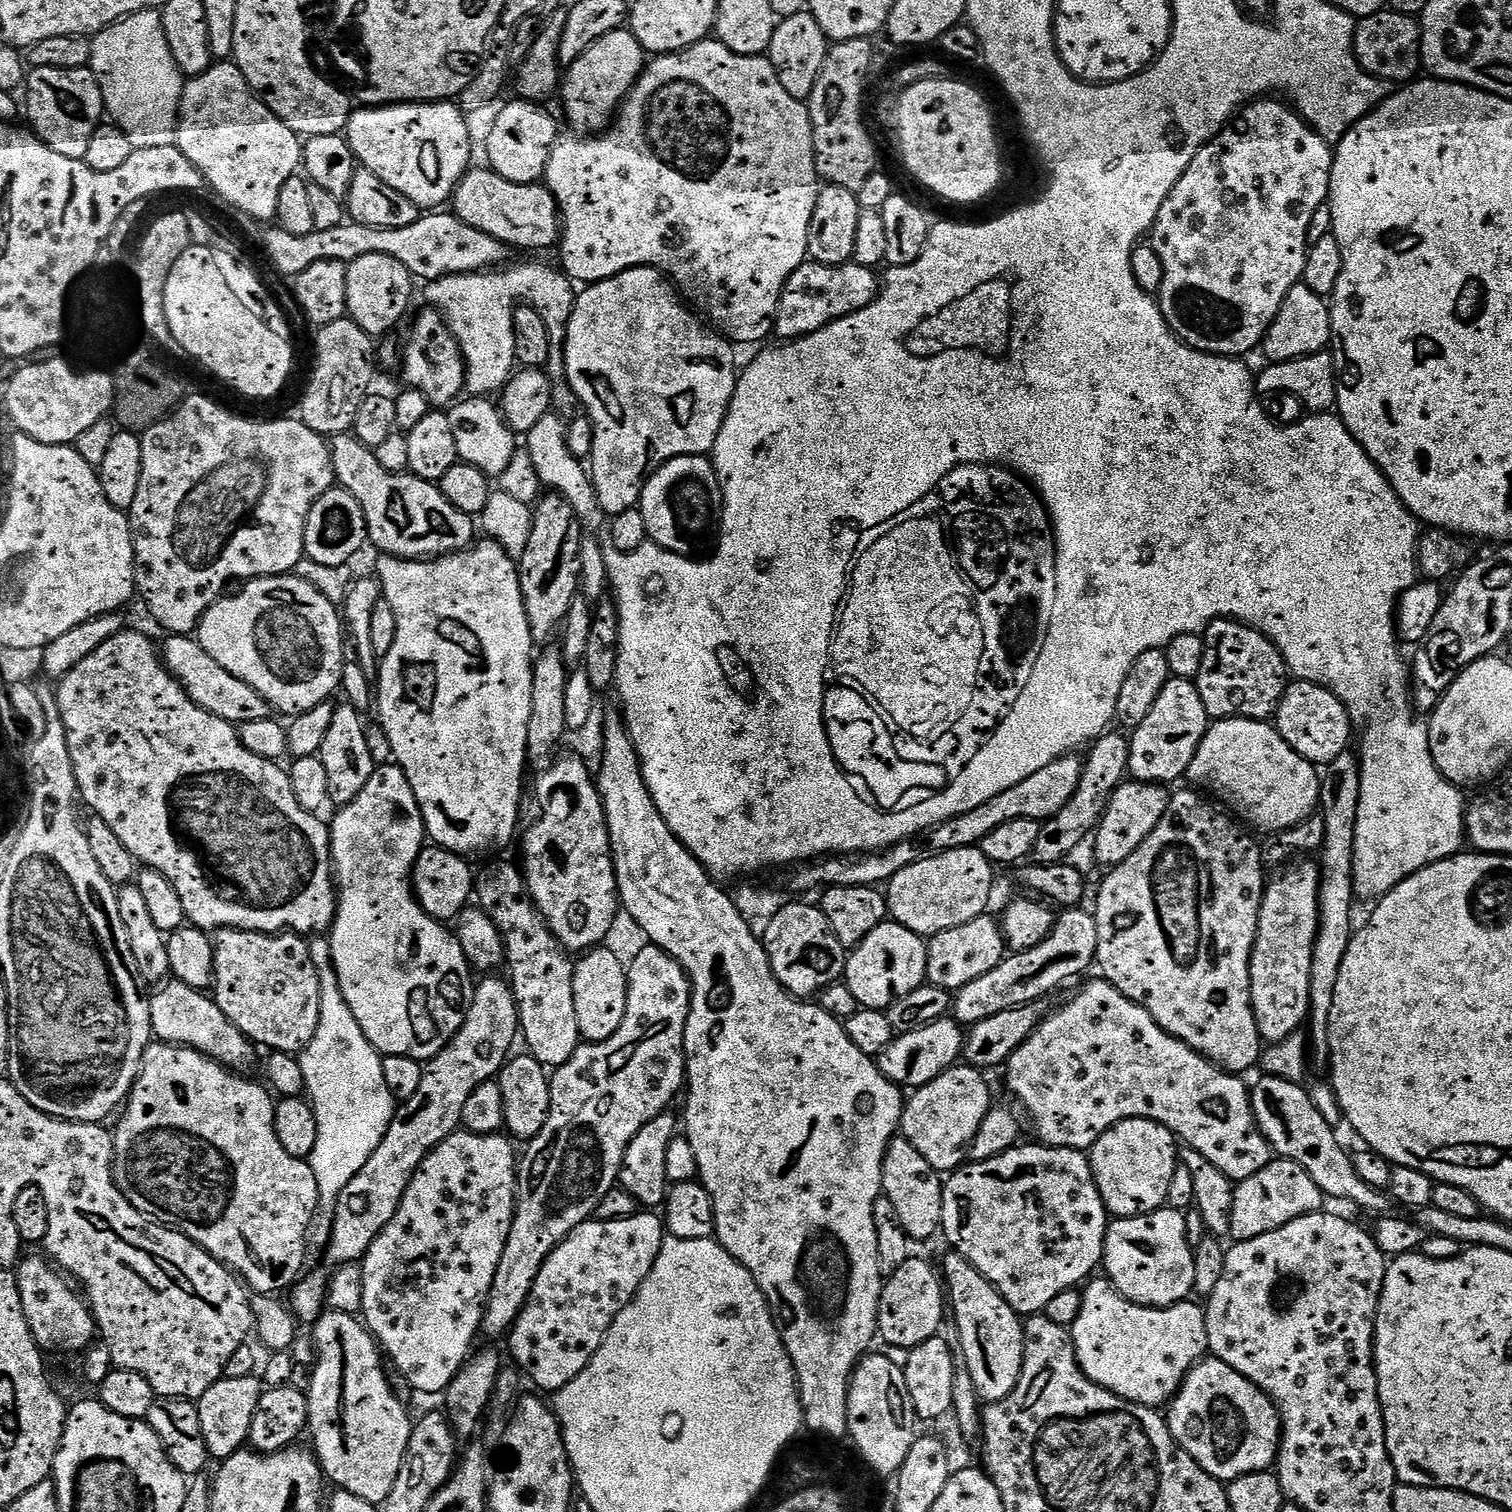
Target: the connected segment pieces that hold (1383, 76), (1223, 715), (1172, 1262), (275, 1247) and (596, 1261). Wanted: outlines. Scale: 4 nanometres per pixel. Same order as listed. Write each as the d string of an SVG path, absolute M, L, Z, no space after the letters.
M1381 10L1372 16L1365 16L1356 25L1356 36L1352 39L1352 47L1356 54L1356 61L1359 62L1364 71L1376 77L1381 82L1387 80L1400 80L1408 82L1417 75L1416 71L1421 71L1422 61L1420 59L1420 29L1421 21L1415 16L1398 14L1391 10Z
M1216 620L1208 625L1202 633L1204 637L1204 653L1202 654L1202 670L1198 670L1194 681L1198 694L1202 698L1202 706L1206 706L1206 714L1213 721L1230 720L1233 716L1241 716L1247 720L1263 720L1275 717L1276 708L1280 705L1284 691L1290 683L1290 673L1282 654L1256 628L1242 624L1238 620Z
M1165 1206L1144 1216L1113 1219L1104 1243L1102 1268L1108 1271L1112 1287L1127 1300L1150 1308L1168 1308L1193 1295L1193 1251L1186 1238L1184 1212Z
M163 1042L149 1043L144 1051L144 1063L140 1065L140 1074L136 1077L128 1099L123 1105L124 1117L120 1125L114 1128L116 1142L116 1155L114 1157L114 1175L120 1192L134 1205L144 1216L156 1220L168 1228L175 1228L184 1236L189 1236L198 1246L202 1246L214 1259L221 1264L227 1264L233 1272L242 1277L243 1283L253 1293L260 1294L265 1291L264 1284L285 1284L291 1286L300 1279L305 1271L304 1259L308 1256L308 1227L312 1219L318 1216L320 1206L320 1191L316 1175L308 1160L299 1160L290 1154L282 1142L278 1142L278 1134L274 1128L274 1096L263 1084L255 1084L247 1080L247 1075L237 1074L229 1070L223 1064L212 1060L211 1057L194 1048L182 1048L178 1044L166 1044Z
M640 1210L637 1211L635 1216L627 1216L621 1220L597 1220L593 1218L587 1220L585 1224L578 1225L578 1227L548 1255L546 1262L542 1266L542 1270L538 1270L538 1278L530 1290L530 1298L526 1302L526 1306L521 1310L515 1324L512 1325L511 1332L509 1332L506 1337L508 1348L512 1351L513 1358L516 1359L517 1365L515 1364L515 1367L519 1369L527 1379L529 1376L529 1378L541 1388L541 1390L539 1389L541 1393L549 1392L549 1394L555 1394L559 1392L561 1388L565 1388L570 1382L574 1382L574 1378L578 1378L578 1374L582 1374L582 1370L586 1370L586 1366L594 1358L594 1354L598 1354L598 1350L602 1346L602 1342L606 1338L610 1326L614 1326L618 1314L622 1310L626 1310L626 1306L634 1298L634 1294L638 1294L642 1282L646 1282L646 1274L650 1274L650 1270L662 1250L662 1242L664 1241L665 1235L666 1229L663 1219L652 1210Z

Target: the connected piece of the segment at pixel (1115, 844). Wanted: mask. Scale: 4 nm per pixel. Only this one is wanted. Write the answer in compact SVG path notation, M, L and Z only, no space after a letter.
M1129 779L1119 784L1112 792L1104 814L1100 817L1094 833L1094 856L1098 863L1113 868L1126 860L1146 842L1146 838L1158 826L1162 814L1166 814L1170 792L1162 784L1143 784L1140 780Z

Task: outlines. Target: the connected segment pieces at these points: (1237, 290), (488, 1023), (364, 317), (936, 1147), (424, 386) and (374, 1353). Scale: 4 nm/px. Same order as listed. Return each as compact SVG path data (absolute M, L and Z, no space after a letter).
M1257 98L1243 105L1234 123L1194 154L1162 202L1150 233L1151 246L1158 250L1164 271L1158 293L1160 312L1179 340L1199 352L1233 358L1261 347L1286 294L1303 281L1310 218L1328 199L1333 155L1315 128L1280 98Z
M488 974L481 979L484 981L476 984L472 1005L458 1034L438 1055L424 1064L424 1077L414 1093L414 1098L403 1101L395 1109L390 1126L378 1150L370 1154L370 1162L366 1162L366 1166L362 1166L362 1170L358 1170L358 1174L348 1183L346 1190L342 1190L336 1203L336 1210L330 1216L333 1224L332 1237L328 1240L328 1260L336 1264L335 1266L352 1266L363 1261L374 1238L378 1238L390 1222L390 1218L394 1218L420 1164L447 1136L451 1136L461 1127L462 1110L470 1094L474 1094L474 1090L478 1090L478 1086L482 1086L488 1080L499 1077L500 1069L508 1063L510 1053L513 1051L511 1050L512 1043L518 1040L520 1015L511 983L504 978L499 980L498 977L499 975L496 974Z
M366 254L358 258L354 263L348 265L346 274L346 302L348 303L348 316L362 330L366 330L373 338L384 336L404 315L408 312L408 307L412 304L412 283L414 277L411 272L402 266L394 258L386 254Z
M953 1066L947 1072L934 1078L929 1084L915 1089L907 1097L904 1105L904 1119L902 1121L902 1136L908 1140L930 1166L934 1166L941 1174L951 1174L969 1159L972 1144L976 1140L982 1122L988 1117L988 1112L994 1107L992 1092L984 1081L985 1073L971 1066Z
M431 306L424 310L425 312L417 314L416 321L412 324L412 341L408 344L408 353L405 356L403 353L398 372L404 375L403 383L407 387L426 394L429 405L452 406L461 399L465 391L467 366L463 350L443 313Z
M328 1310L316 1321L314 1331L320 1343L320 1357L312 1372L312 1385L307 1385L306 1391L310 1406L308 1428L316 1443L316 1458L325 1477L331 1483L333 1480L337 1489L383 1505L390 1490L394 1490L398 1470L402 1470L413 1417L408 1417L403 1402L392 1393L378 1341L363 1319L350 1312Z

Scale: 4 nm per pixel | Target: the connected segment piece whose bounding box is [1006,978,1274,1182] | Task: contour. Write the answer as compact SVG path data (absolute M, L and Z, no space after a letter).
M1095 979L1069 1004L1055 1009L1007 1062L1008 1088L1032 1115L1039 1143L1088 1150L1103 1132L1123 1120L1153 1120L1169 1128L1177 1141L1202 1154L1206 1162L1214 1162L1232 1181L1258 1174L1274 1159L1274 1153L1256 1125L1249 1085L1162 1030L1145 1008L1126 998L1109 980Z

